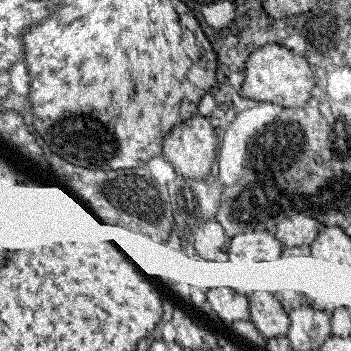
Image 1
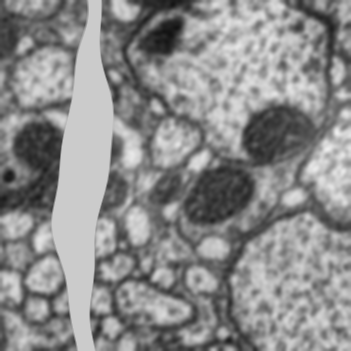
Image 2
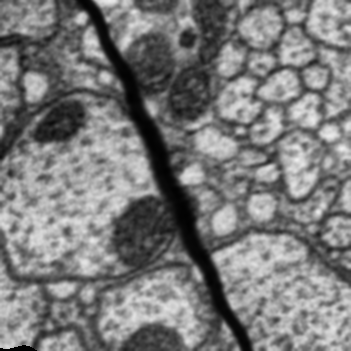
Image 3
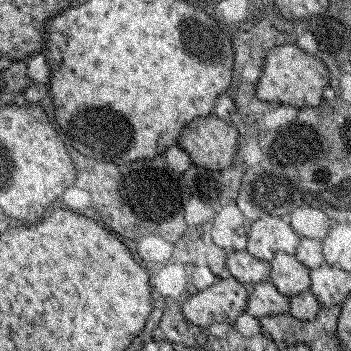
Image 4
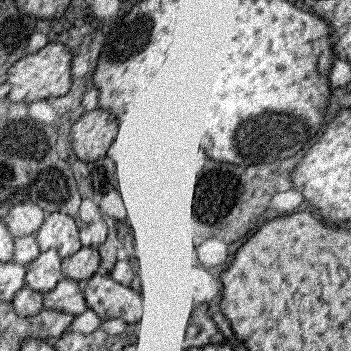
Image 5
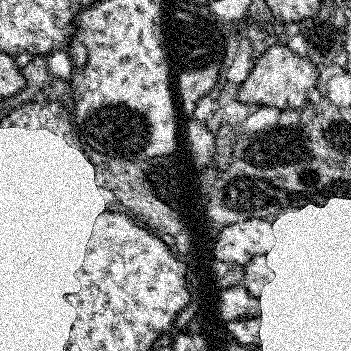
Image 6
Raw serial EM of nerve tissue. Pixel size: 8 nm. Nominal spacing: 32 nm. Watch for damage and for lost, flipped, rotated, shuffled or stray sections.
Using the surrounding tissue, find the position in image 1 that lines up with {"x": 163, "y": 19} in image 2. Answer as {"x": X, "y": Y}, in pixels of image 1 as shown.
{"x": 184, "y": 13}

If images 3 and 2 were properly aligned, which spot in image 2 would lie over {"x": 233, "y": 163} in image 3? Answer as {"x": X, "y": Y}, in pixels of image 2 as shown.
{"x": 152, "y": 245}

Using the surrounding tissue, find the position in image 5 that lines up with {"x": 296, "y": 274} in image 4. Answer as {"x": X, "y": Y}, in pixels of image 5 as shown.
{"x": 38, "y": 271}

